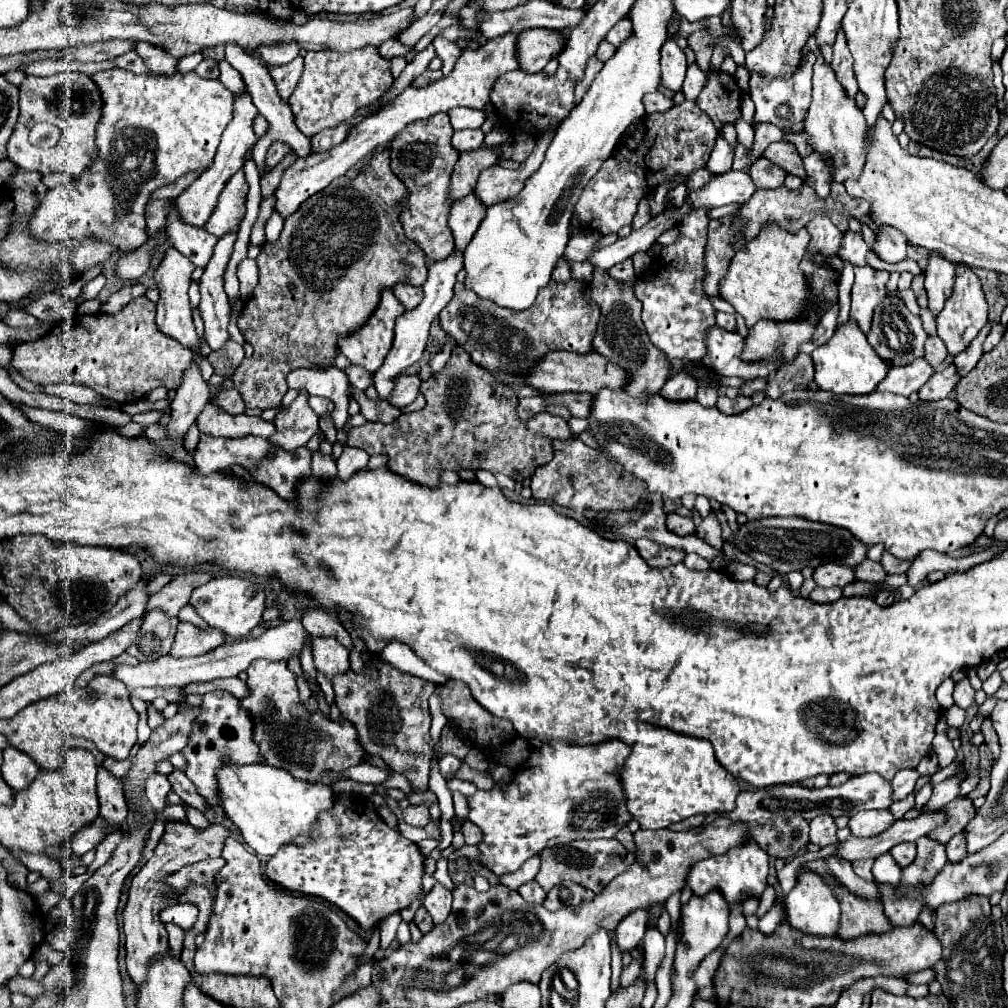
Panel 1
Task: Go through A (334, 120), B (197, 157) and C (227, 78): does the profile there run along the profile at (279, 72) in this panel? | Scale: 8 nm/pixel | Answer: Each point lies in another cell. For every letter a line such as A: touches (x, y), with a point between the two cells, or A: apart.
A: touches (298, 80)
B: apart
C: apart

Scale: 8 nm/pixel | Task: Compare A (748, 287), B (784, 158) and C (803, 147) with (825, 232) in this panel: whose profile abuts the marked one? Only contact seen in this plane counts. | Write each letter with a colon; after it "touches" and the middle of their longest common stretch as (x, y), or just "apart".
A: touches (809, 241)
B: apart
C: apart

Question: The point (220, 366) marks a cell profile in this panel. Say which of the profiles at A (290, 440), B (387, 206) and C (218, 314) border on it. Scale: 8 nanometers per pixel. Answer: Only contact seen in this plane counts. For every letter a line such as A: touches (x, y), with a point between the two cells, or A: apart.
A: apart
B: touches (237, 367)
C: touches (223, 345)

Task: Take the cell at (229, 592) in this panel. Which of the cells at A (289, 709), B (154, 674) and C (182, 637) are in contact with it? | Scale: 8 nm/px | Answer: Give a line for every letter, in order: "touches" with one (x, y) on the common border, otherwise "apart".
A: apart
B: touches (239, 639)
C: touches (219, 630)

